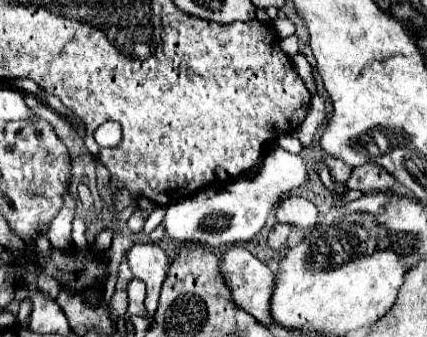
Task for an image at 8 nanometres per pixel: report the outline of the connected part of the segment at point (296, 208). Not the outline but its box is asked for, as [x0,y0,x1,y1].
[277,196,319,230]

